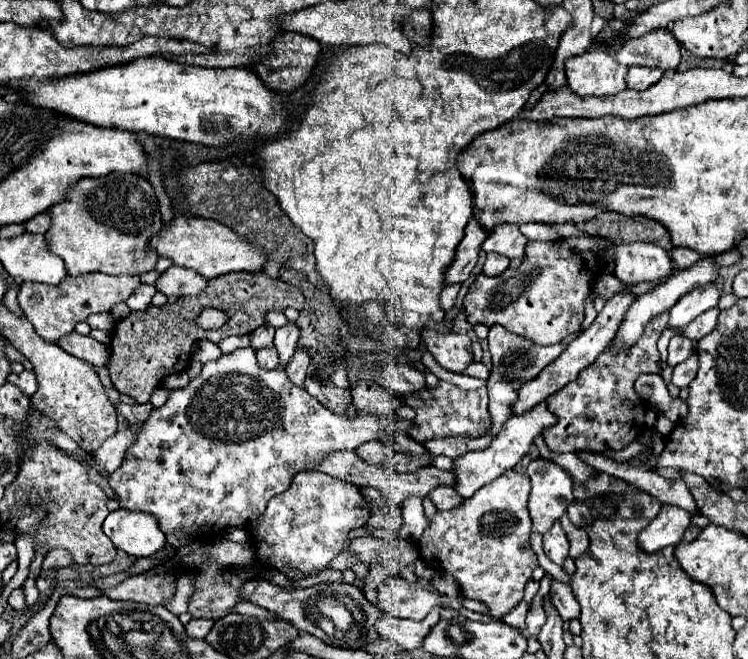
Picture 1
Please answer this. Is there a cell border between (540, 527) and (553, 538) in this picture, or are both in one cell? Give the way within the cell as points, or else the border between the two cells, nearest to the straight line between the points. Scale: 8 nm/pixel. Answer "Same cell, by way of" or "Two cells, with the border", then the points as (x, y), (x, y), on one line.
Two cells, with the border (559, 521), (556, 521), (552, 528), (544, 533), (542, 547), (550, 561), (562, 566)

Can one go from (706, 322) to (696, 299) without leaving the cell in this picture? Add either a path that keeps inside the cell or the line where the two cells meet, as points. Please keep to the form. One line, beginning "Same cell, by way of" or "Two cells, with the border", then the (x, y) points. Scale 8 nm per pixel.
Two cells, with the border (683, 330), (686, 325), (691, 324), (691, 322), (694, 319), (697, 319), (702, 313), (705, 313), (706, 311), (709, 311), (710, 309), (716, 307)

